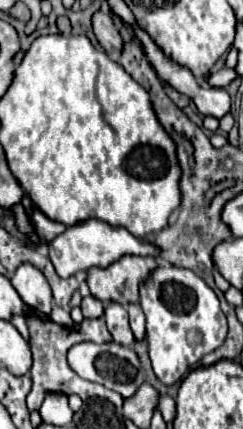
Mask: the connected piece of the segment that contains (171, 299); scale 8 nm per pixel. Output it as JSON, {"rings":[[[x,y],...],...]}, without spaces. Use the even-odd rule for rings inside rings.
{"rings":[[[161,264],[147,282],[141,284],[141,308],[147,318],[147,344],[155,376],[171,386],[181,380],[191,364],[225,342],[227,318],[219,308],[215,292],[193,270]]]}

